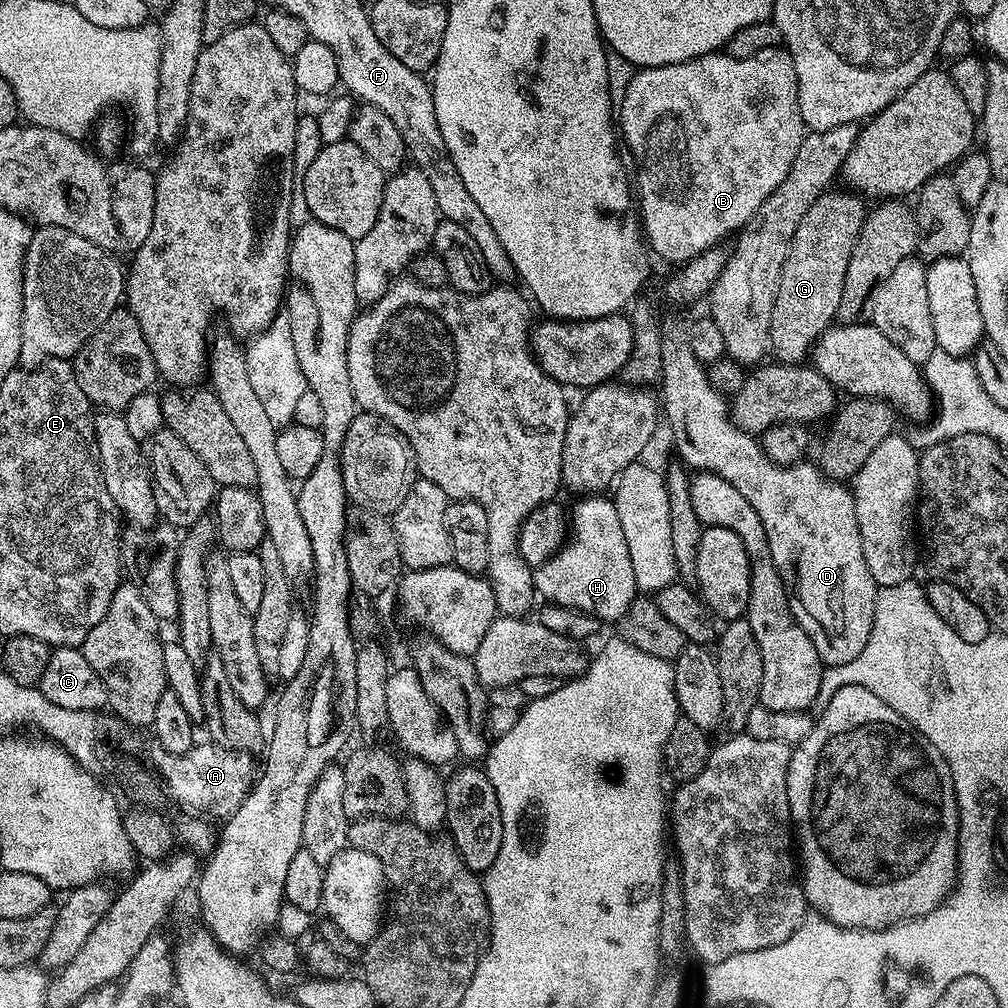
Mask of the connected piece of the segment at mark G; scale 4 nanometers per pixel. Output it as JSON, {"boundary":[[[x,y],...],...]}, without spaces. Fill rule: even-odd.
{"boundary":[[[852,190],[832,191],[824,191],[816,199],[814,206],[810,206],[810,210],[802,214],[802,222],[798,222],[798,230],[794,230],[794,238],[790,242],[790,250],[782,266],[782,274],[778,278],[776,297],[770,314],[768,338],[774,356],[776,352],[775,359],[782,364],[799,364],[809,359],[812,345],[826,329],[832,327],[837,319],[836,311],[842,302],[842,285],[846,282],[846,266],[850,266],[850,254],[858,242],[864,225],[866,200],[863,195]]]}

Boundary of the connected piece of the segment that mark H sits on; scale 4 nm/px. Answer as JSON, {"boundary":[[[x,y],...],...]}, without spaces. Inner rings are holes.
{"boundary":[[[588,494],[578,500],[580,501],[573,506],[572,512],[570,508],[570,535],[545,564],[535,569],[534,588],[539,595],[541,592],[545,596],[545,601],[582,610],[598,617],[601,622],[616,622],[638,595],[630,552],[626,548],[625,535],[622,534],[622,525],[618,520],[618,510],[615,509],[613,501],[604,494]]]}

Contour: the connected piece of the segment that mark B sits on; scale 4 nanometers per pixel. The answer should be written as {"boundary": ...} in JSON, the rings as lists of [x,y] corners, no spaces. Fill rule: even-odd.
{"boundary":[[[783,47],[762,50],[762,54],[754,54],[754,58],[734,58],[720,52],[711,52],[708,56],[699,56],[686,62],[678,62],[670,66],[657,68],[641,68],[633,71],[630,86],[626,86],[626,94],[618,106],[618,132],[628,143],[632,151],[634,168],[634,188],[638,193],[638,216],[642,221],[642,232],[646,244],[653,253],[657,252],[664,260],[669,260],[672,266],[679,266],[688,260],[693,260],[707,248],[717,247],[728,235],[739,233],[744,225],[754,218],[758,206],[778,190],[778,186],[790,174],[794,158],[802,146],[806,129],[802,122],[802,110],[798,110],[798,78],[794,74],[794,62]]]}

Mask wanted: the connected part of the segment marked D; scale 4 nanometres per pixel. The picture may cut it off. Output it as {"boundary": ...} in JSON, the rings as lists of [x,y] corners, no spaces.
{"boundary":[[[665,319],[660,333],[662,334],[662,370],[658,381],[658,392],[662,397],[663,415],[665,417],[668,415],[668,424],[672,427],[672,436],[676,439],[676,448],[680,451],[681,457],[679,456],[679,459],[689,469],[713,472],[722,478],[726,478],[726,482],[730,482],[730,486],[734,486],[734,490],[738,490],[738,494],[742,494],[742,498],[746,498],[746,502],[750,502],[750,506],[754,506],[754,514],[758,514],[758,518],[762,518],[762,530],[766,530],[766,542],[770,542],[770,554],[774,554],[774,566],[778,566],[778,574],[784,583],[784,589],[790,602],[790,610],[802,626],[802,630],[806,630],[810,642],[814,642],[814,650],[818,650],[821,662],[830,668],[842,666],[846,662],[854,662],[854,658],[858,658],[858,654],[862,654],[862,649],[866,647],[866,642],[870,638],[870,626],[874,626],[874,602],[876,601],[878,586],[870,574],[870,566],[866,566],[866,554],[862,554],[862,534],[858,530],[858,514],[854,506],[851,487],[847,483],[831,480],[820,469],[819,463],[779,464],[771,460],[765,454],[764,447],[760,445],[759,439],[753,433],[744,432],[737,428],[736,423],[732,421],[730,404],[725,393],[713,388],[712,383],[708,381],[707,367],[700,363],[700,359],[694,354],[694,350],[690,350],[685,325],[683,323],[680,325],[676,320],[667,321]]]}

